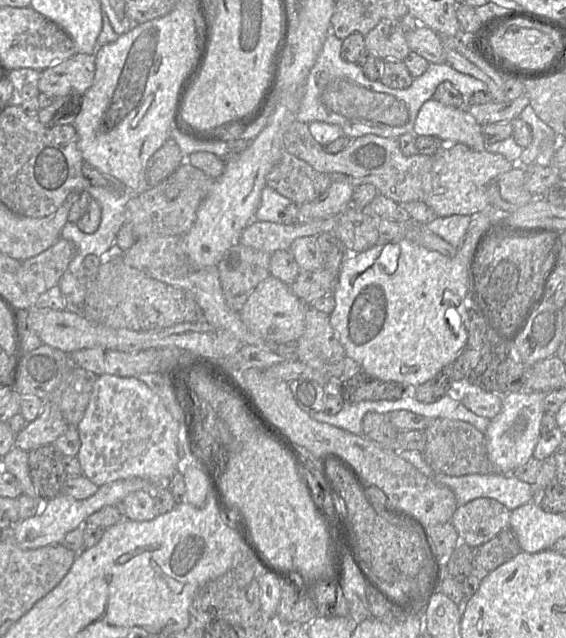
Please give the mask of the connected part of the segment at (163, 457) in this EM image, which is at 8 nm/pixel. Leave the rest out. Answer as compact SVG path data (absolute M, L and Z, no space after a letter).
M98 376L76 428L81 441L77 458L82 473L97 486L131 477L164 485L181 470L178 453L180 423L159 396L136 377Z

